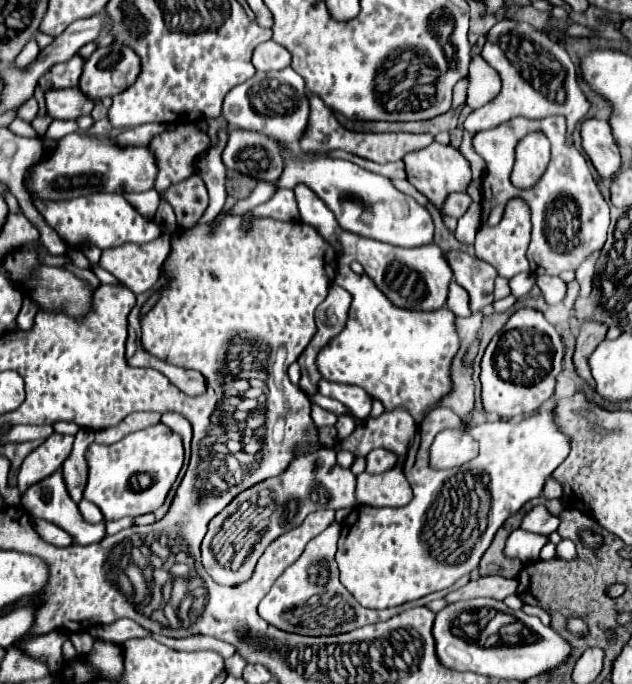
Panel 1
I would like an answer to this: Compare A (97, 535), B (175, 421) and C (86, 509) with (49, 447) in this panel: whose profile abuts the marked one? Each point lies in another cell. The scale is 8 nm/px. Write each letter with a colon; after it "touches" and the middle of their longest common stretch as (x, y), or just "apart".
A: touches (40, 479)
B: apart
C: apart

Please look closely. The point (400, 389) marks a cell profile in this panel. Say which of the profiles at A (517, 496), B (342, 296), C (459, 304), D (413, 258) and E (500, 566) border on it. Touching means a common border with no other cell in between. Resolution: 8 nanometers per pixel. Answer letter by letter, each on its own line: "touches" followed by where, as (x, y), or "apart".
A: touches (428, 412)
B: touches (345, 290)
C: touches (451, 311)
D: touches (394, 304)
E: apart

